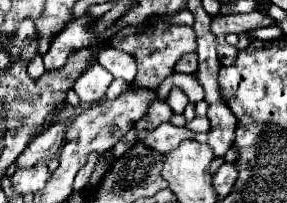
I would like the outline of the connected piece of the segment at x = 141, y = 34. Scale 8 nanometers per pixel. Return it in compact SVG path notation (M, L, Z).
M152 16L136 28L124 28L122 32L118 32L116 38L112 38L112 46L130 52L136 58L138 74L134 78L134 84L146 90L154 90L164 78L168 78L174 72L174 64L176 60L180 60L184 52L196 50L196 34L190 26L172 26L158 16Z

